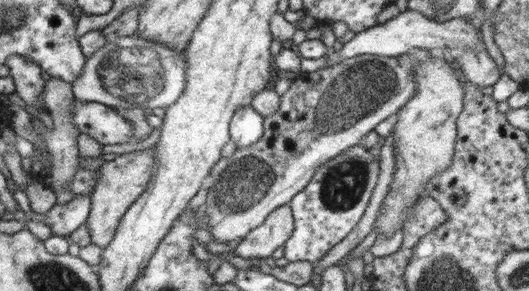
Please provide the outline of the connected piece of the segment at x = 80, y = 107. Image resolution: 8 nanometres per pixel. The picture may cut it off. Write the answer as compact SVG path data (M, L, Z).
M74 98L72 102L72 125L81 133L95 139L103 146L117 145L131 142L134 135L132 124L115 108L99 102L83 102Z

